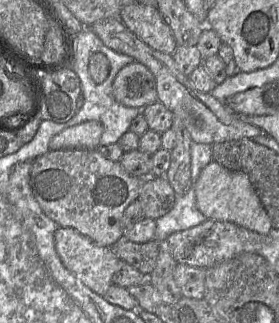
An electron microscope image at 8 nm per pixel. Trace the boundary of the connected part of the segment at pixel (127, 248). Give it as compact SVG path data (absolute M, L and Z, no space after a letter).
M123 235L110 249L120 260L130 264L142 274L150 275L156 266L160 242L153 239L145 243L135 243Z

